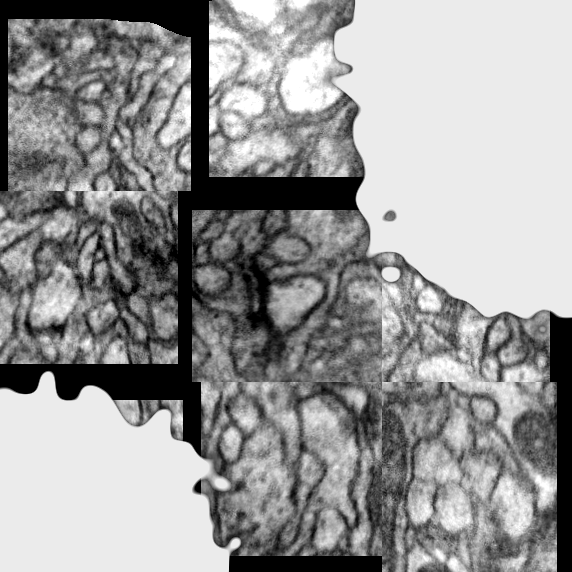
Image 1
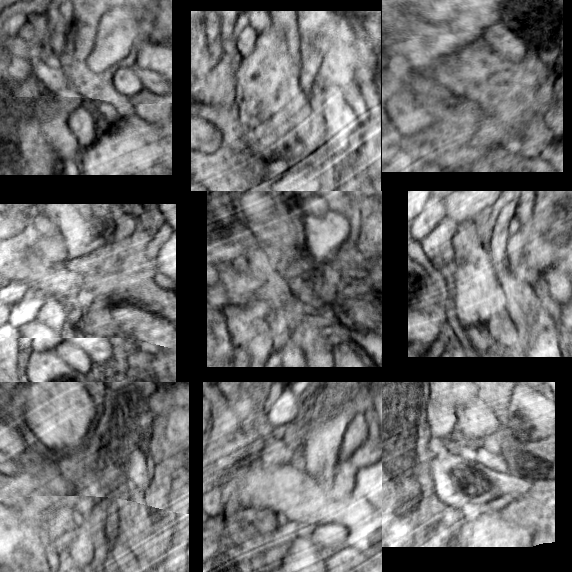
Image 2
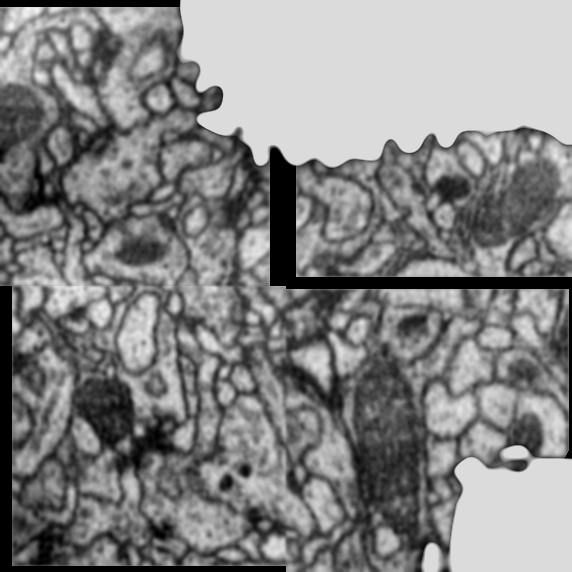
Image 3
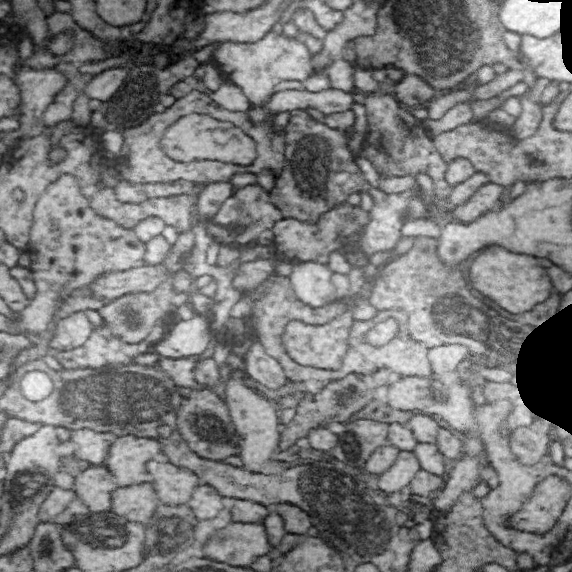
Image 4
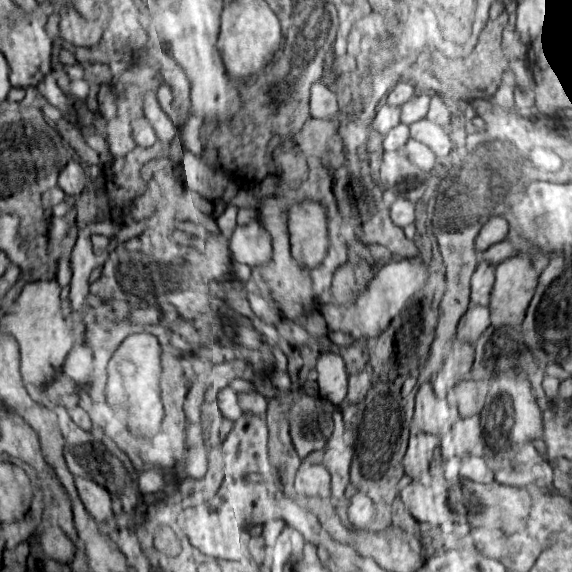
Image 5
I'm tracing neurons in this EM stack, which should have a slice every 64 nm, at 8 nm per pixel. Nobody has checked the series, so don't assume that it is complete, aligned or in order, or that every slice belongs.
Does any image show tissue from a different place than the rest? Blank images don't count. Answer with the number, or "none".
none

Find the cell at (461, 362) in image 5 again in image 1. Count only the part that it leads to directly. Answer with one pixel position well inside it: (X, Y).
(458, 433)

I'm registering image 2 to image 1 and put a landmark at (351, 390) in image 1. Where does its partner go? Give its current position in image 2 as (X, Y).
(370, 341)

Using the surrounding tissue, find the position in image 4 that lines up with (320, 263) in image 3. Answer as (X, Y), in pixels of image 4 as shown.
(265, 324)

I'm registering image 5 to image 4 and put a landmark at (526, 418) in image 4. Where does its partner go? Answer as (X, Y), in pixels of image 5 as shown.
(376, 20)

